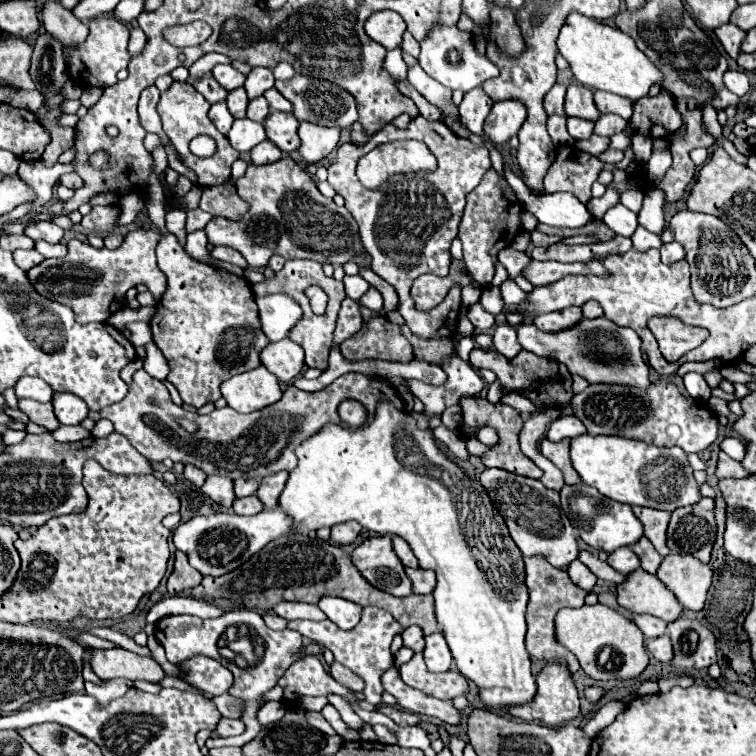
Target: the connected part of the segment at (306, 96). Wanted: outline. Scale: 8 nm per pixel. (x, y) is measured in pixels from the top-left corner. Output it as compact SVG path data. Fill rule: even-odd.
M296 74L294 78L290 78L286 82L278 82L276 88L282 92L282 96L288 102L292 102L292 106L294 106L292 114L296 116L298 122L312 122L312 124L320 124L320 126L350 128L358 120L354 98L346 90L342 90L336 84L330 84L326 80Z

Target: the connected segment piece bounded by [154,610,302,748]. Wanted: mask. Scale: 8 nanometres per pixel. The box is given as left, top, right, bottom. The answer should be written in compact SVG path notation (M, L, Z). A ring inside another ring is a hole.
M232 610L224 612L220 618L196 618L196 616L166 616L156 624L156 640L164 646L166 658L174 664L186 660L194 654L204 654L220 664L224 664L234 674L234 686L230 694L244 702L242 722L246 730L240 736L230 738L208 738L208 748L220 746L244 746L260 732L260 722L256 718L258 710L264 704L264 694L272 690L286 668L298 660L298 650L302 648L302 636L296 630L274 632L264 624L264 618L254 610ZM224 646L224 648L222 648Z

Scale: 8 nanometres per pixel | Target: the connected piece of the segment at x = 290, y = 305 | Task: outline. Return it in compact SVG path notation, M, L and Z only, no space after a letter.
M272 294L258 298L258 312L262 332L270 342L278 342L288 336L290 328L300 320L300 306L296 300L284 294Z

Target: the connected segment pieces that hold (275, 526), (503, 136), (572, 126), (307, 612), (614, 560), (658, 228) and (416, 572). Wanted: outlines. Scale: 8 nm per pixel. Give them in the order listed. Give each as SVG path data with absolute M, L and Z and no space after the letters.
M280 508L262 510L254 516L214 512L208 516L194 516L188 522L178 524L178 528L172 534L172 540L174 540L174 546L188 556L190 566L194 566L200 574L222 576L238 568L248 558L252 558L274 538L280 538L284 532L290 532L290 528L292 528L292 522Z
M504 100L496 102L484 122L484 136L492 144L508 142L524 124L526 108L518 100Z
M568 118L568 134L570 134L574 140L590 138L590 136L592 136L592 128L594 128L594 122L590 122L590 120Z
M280 602L274 606L274 612L286 620L326 620L324 612L320 612L318 606L302 602Z
M628 546L618 548L616 552L608 554L608 564L610 564L614 570L618 570L620 574L624 574L624 576L630 574L630 572L634 572L636 568L640 568L638 556L636 556Z
M649 188L646 191L642 210L638 212L638 224L650 232L660 234L664 228L664 192L660 192L658 188Z
M406 568L408 578L412 580L414 594L432 594L436 586L436 574L424 568Z

